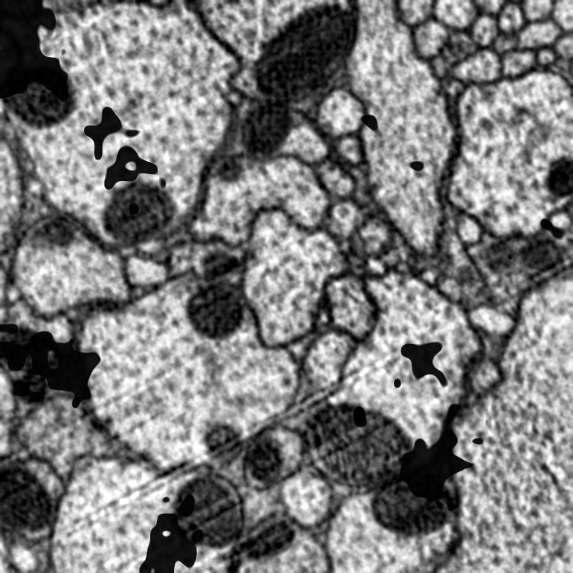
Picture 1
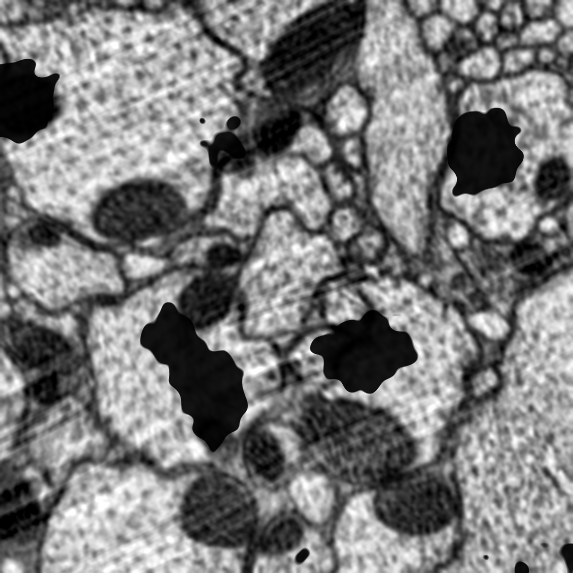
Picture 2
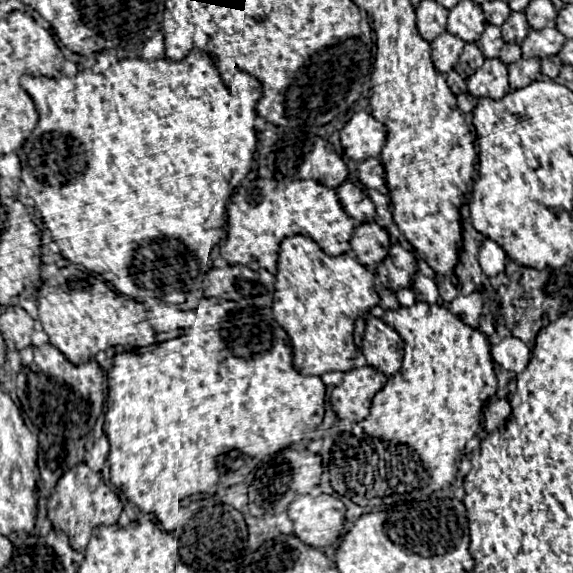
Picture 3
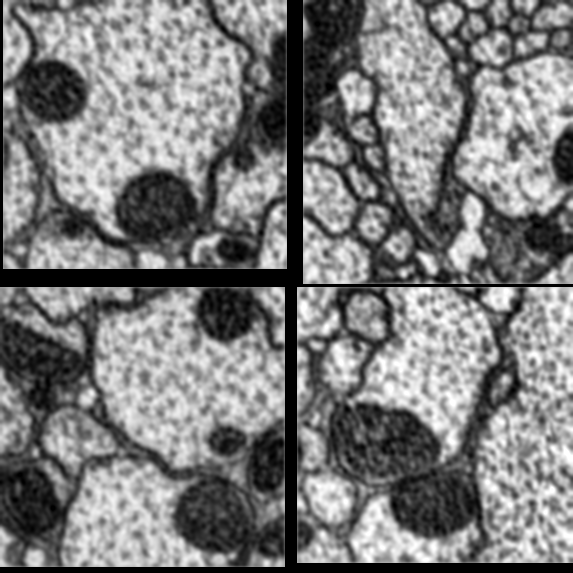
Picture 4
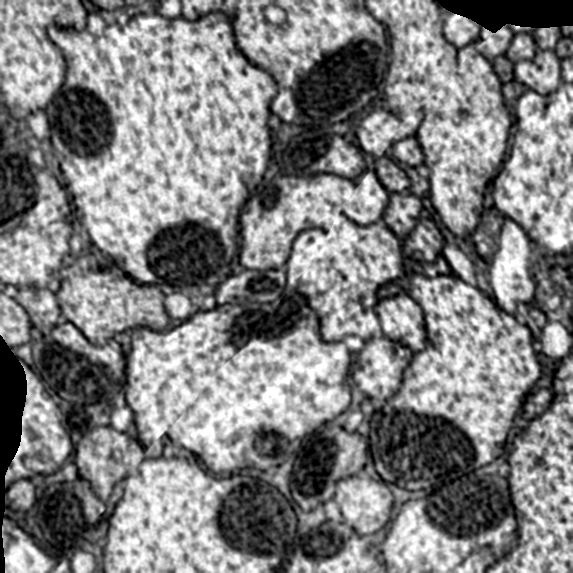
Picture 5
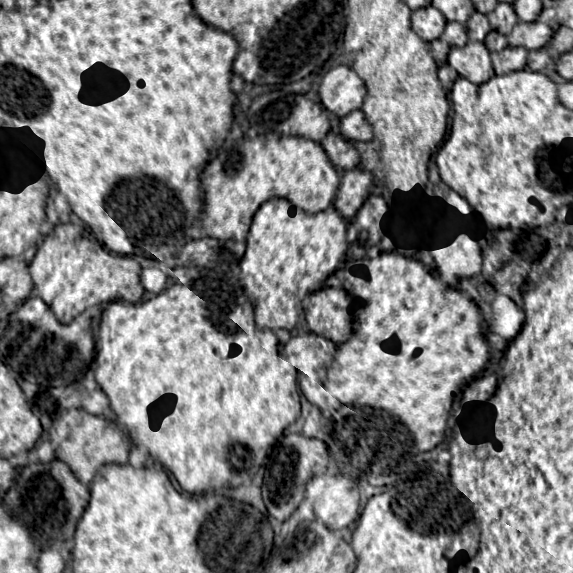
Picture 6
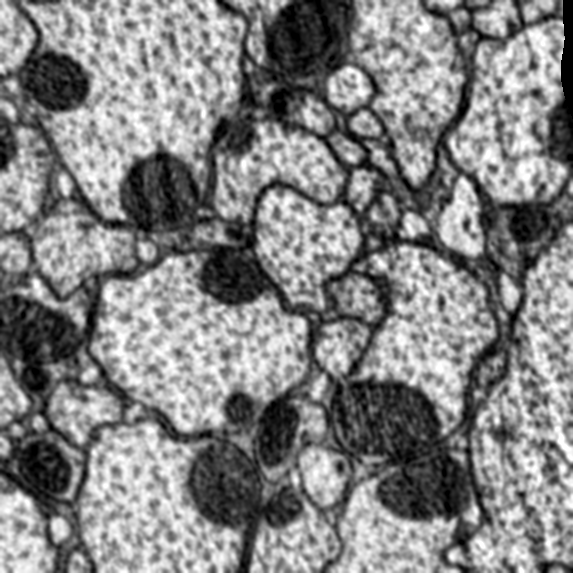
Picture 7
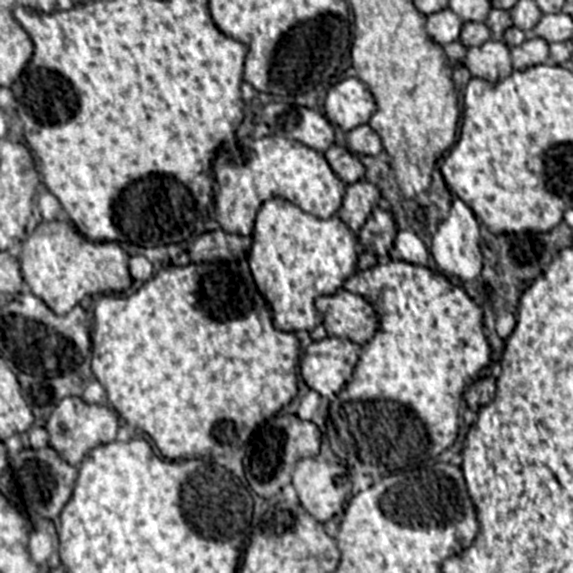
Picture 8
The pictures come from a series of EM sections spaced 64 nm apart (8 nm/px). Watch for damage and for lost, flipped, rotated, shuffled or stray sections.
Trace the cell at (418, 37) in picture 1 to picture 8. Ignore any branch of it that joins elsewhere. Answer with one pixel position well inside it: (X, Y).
(445, 26)

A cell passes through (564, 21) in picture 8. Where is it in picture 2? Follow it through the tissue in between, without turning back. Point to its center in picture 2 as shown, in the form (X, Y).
(535, 34)

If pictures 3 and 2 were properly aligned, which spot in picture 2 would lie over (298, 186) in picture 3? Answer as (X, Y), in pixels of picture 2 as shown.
(288, 158)

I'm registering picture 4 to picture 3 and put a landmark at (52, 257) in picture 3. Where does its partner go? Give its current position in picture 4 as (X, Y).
(46, 198)

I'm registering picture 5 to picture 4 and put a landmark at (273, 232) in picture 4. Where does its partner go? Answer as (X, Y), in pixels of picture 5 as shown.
(298, 264)

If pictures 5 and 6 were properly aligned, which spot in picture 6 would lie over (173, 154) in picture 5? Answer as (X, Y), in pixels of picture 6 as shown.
(120, 112)

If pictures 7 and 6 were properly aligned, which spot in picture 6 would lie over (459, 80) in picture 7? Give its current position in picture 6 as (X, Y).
(442, 107)

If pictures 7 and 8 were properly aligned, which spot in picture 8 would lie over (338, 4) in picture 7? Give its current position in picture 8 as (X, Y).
(341, 19)

